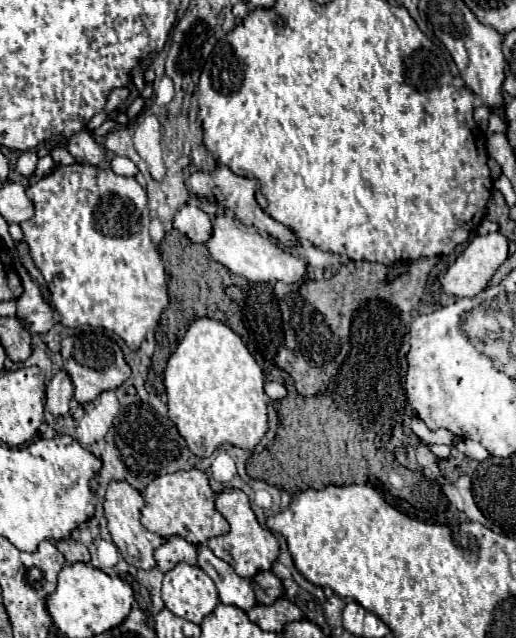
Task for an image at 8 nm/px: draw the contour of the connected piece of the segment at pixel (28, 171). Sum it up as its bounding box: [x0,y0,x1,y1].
[17,151,37,177]

